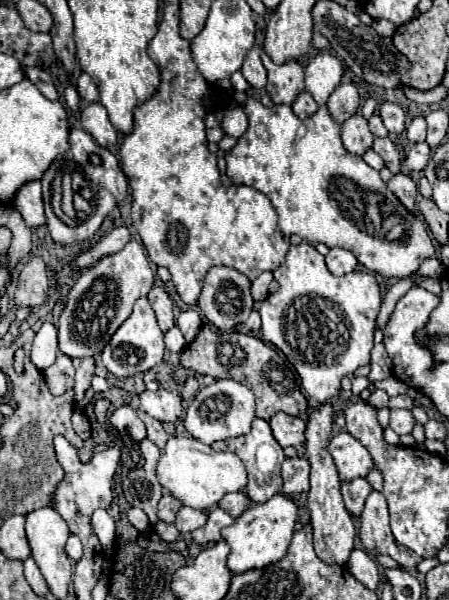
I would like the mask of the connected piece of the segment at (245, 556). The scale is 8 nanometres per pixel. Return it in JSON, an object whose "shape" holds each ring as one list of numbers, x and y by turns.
{"shape":[[277,494,263,504,251,504,235,520,235,524,221,530,223,538,231,544,231,554,227,560,229,570,233,574,241,574,245,570,265,568,269,564,279,562,287,554,287,548,291,544,297,520,299,520,299,512,297,512,295,502,283,494]]}

